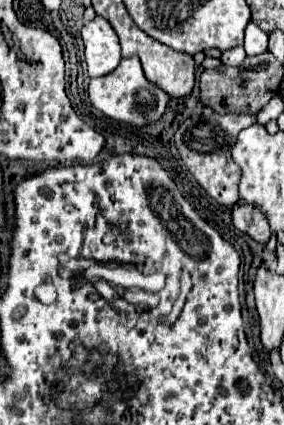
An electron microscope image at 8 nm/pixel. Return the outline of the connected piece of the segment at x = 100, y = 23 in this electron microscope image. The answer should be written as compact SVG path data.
M96 16L92 22L84 24L82 28L82 40L84 40L84 56L88 74L92 78L110 74L120 64L120 44L114 28L110 22L102 16Z

